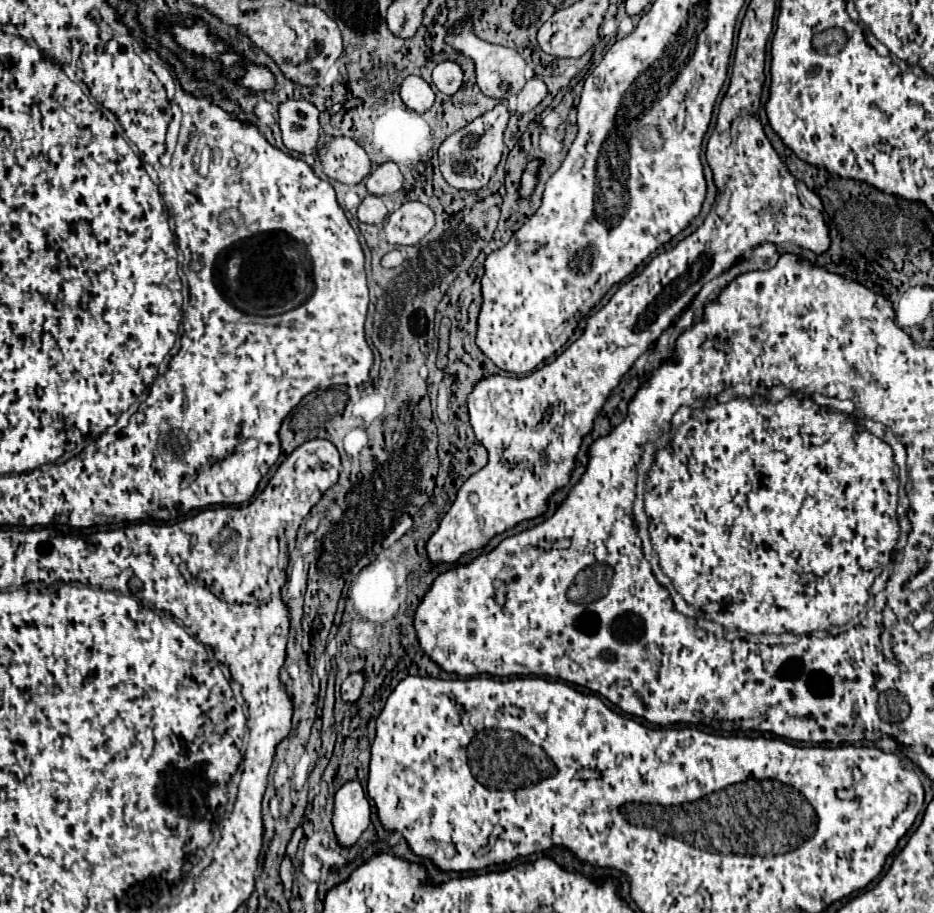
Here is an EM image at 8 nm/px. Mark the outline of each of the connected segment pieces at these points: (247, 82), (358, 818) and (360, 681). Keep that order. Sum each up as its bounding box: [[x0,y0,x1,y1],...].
[[240,64,274,92],[332,782,370,846],[342,672,366,702]]

